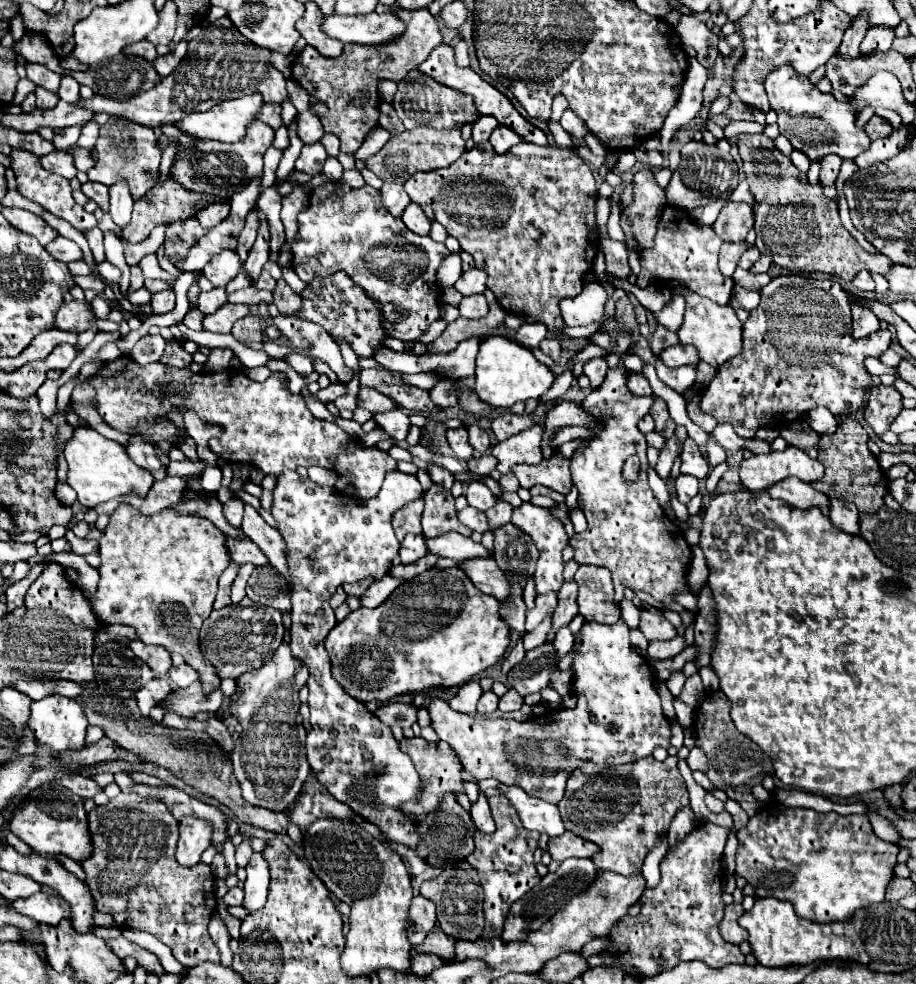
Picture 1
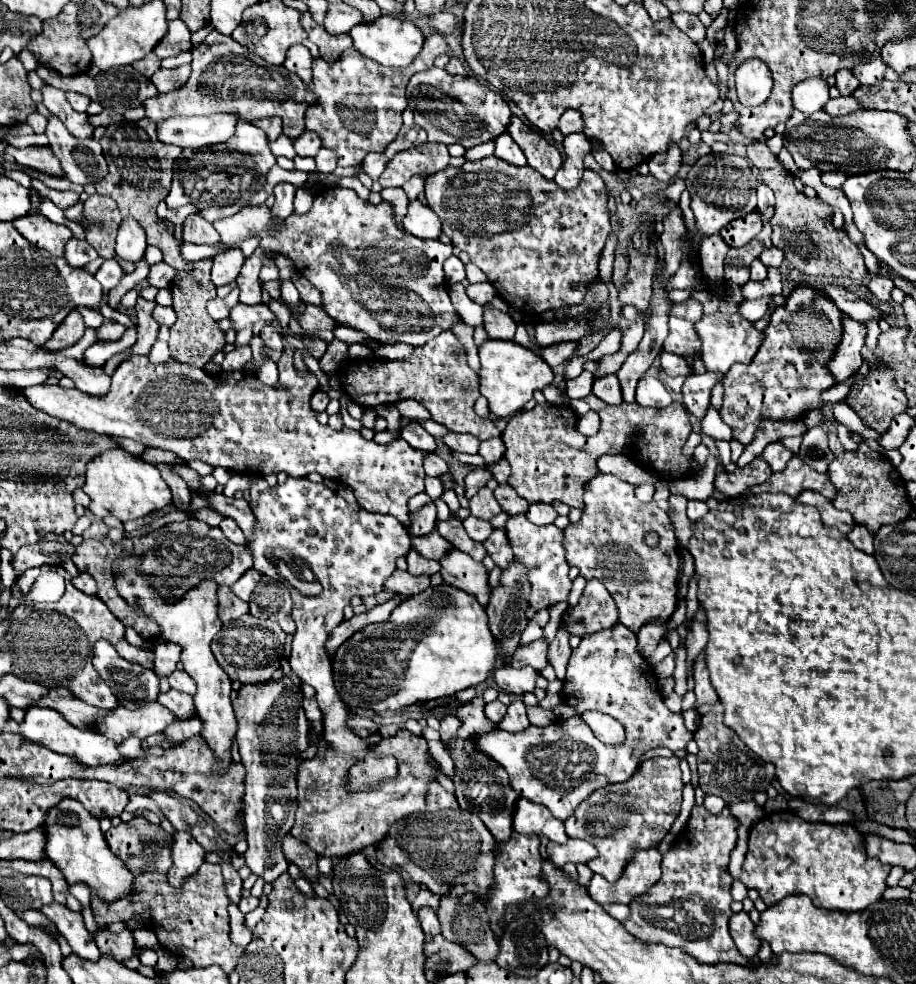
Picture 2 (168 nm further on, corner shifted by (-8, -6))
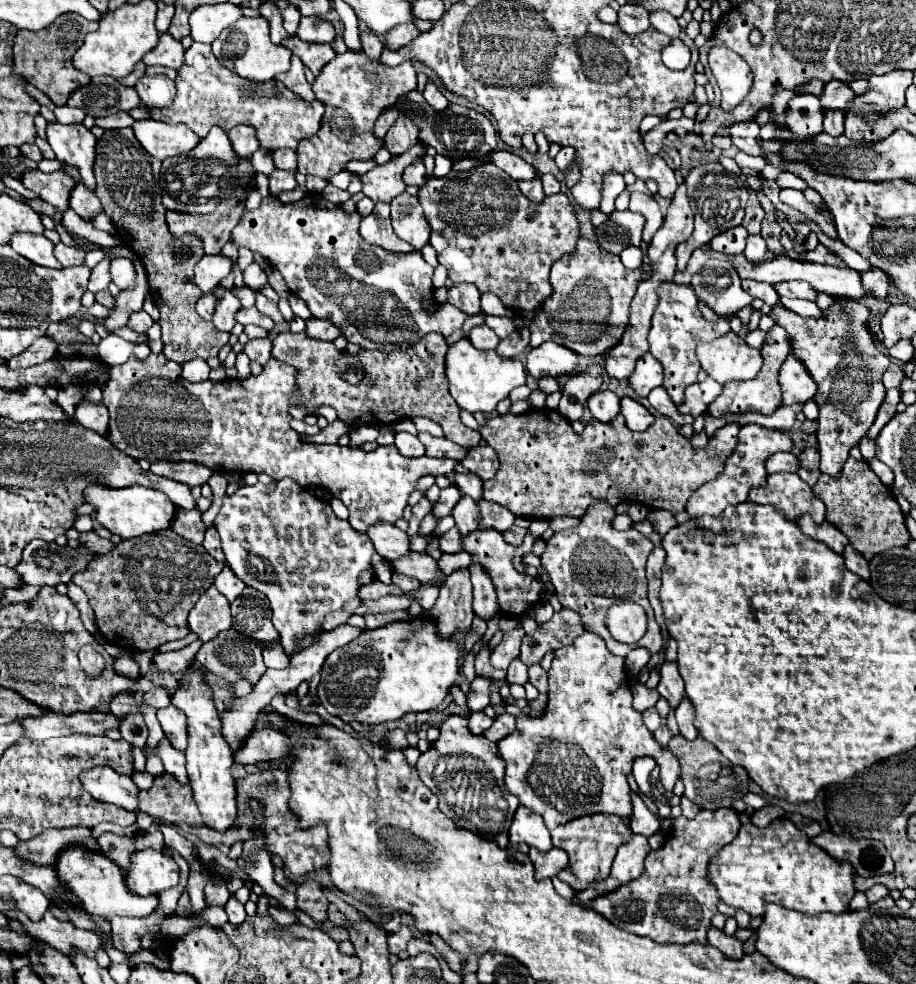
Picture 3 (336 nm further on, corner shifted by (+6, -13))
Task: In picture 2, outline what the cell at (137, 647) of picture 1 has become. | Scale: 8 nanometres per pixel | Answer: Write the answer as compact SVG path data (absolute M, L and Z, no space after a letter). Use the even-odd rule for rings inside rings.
M157 644L155 646L155 674L159 678L167 678L173 670L175 664L179 662L181 648L177 644Z

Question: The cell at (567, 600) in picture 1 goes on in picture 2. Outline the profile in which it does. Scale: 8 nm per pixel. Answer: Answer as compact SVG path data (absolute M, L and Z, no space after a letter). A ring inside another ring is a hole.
M561 628L555 636L555 640L551 640L549 644L549 654L547 654L547 660L549 664L553 666L555 674L557 674L557 680L563 680L565 678L565 668L567 668L567 662L569 662L569 656L571 656L571 646L569 646L569 634Z

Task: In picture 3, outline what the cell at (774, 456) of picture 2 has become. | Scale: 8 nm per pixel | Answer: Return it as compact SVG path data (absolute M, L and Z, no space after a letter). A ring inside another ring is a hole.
M775 453L771 457L767 457L765 461L765 469L767 473L795 473L797 471L797 457L793 453Z

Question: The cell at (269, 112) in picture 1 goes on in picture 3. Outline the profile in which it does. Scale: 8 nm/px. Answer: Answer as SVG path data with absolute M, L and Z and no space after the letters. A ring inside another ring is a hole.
M237 125L229 131L229 139L239 157L251 157L259 149L257 131L251 125Z

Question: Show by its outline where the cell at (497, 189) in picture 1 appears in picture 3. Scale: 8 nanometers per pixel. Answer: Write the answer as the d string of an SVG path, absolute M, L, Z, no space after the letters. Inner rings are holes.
M485 163L483 167L473 167L469 171L451 171L447 177L429 175L425 183L419 187L419 201L423 207L423 215L431 225L431 245L437 251L439 263L447 267L449 279L453 283L471 283L481 293L495 293L503 305L511 311L539 311L543 301L551 297L553 287L549 281L549 271L553 261L561 259L575 251L579 241L579 221L575 215L575 207L565 193L545 197L541 203L529 201L517 187L513 179L497 179L497 181L475 181L475 171L501 171L493 163Z

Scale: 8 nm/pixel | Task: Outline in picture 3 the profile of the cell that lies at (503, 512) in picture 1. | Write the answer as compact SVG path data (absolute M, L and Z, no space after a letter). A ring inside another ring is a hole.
M471 563L469 571L471 571L471 583L473 583L473 611L479 617L489 619L499 611L493 581L489 573L477 563Z

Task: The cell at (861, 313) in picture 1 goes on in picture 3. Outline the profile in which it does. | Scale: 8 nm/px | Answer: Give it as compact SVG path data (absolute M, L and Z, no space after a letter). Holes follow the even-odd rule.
M789 355L781 367L779 381L783 387L783 405L793 405L797 401L805 403L817 395L817 383L813 381L813 375L807 371L803 361L793 355Z

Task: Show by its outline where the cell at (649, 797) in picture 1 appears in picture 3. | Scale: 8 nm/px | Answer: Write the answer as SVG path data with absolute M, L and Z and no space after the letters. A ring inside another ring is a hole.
M609 813L585 815L585 817L577 817L565 825L559 825L557 829L551 831L551 837L553 837L553 845L557 849L563 849L569 853L569 865L557 877L561 881L569 883L573 891L587 889L587 887L595 885L597 881L607 879L619 845L631 841L633 835L635 833L631 831L631 825L625 823L625 819L621 819L617 815L609 815Z

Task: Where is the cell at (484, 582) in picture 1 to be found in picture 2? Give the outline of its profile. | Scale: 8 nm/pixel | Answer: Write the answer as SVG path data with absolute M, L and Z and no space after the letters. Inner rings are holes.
M451 550L447 558L439 560L441 576L447 584L457 586L459 590L467 590L467 594L475 594L481 606L489 602L489 584L487 584L487 570L483 564L475 562L471 556Z

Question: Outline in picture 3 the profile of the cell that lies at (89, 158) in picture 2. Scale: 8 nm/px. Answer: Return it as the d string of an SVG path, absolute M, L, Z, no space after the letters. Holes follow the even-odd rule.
M65 165L63 171L75 179L75 187L73 187L71 197L69 197L69 207L71 207L79 217L83 217L83 219L89 219L91 215L99 213L99 211L101 211L101 203L99 203L97 195L83 183L77 167Z

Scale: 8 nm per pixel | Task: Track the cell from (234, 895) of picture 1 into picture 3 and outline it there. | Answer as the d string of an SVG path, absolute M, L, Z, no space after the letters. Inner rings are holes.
M235 897L229 899L229 903L225 905L225 911L227 911L227 915L229 915L229 923L233 923L233 925L243 923L245 917L247 917L247 913L245 913L245 909L243 909L243 903L239 903Z

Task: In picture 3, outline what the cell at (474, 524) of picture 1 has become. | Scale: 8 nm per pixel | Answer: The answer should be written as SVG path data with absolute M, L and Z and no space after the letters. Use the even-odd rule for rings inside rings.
M453 527L441 535L441 551L443 553L459 553L461 549L463 549L463 535L459 533L457 527Z

